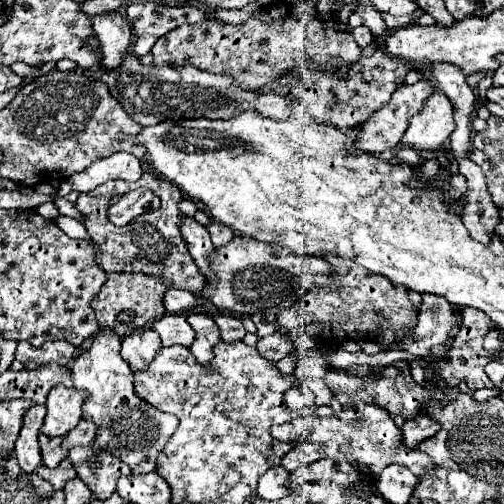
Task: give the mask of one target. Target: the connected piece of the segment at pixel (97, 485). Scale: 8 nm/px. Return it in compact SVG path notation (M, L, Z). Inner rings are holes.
M93 444L75 446L73 452L69 452L69 460L73 462L77 476L99 500L105 500L115 492L119 476L131 474L131 468L127 464L123 464L105 448L97 448Z

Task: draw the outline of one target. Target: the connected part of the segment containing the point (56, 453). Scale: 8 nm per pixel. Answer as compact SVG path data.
M39 436L39 446L41 446L41 456L43 456L43 464L47 468L57 468L59 462L63 458L67 458L67 450L59 450L61 448L61 436L57 438L47 438L47 436Z

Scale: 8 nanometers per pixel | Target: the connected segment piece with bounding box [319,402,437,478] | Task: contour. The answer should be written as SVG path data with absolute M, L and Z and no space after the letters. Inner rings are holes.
M361 402L353 408L341 410L339 414L333 414L331 418L319 418L319 442L325 444L327 458L343 458L365 476L377 476L389 464L403 464L417 478L421 478L437 466L431 456L417 448L407 448L403 444L403 432L395 426L393 418L387 414L387 410L375 404Z

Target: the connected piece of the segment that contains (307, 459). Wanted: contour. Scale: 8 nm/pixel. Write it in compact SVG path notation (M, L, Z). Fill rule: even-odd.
M303 442L303 444L297 444L295 448L291 448L281 464L285 464L285 470L289 474L293 474L299 466L305 466L305 464L311 464L315 460L319 460L323 456L323 450L317 446L317 444L311 444L311 442Z

